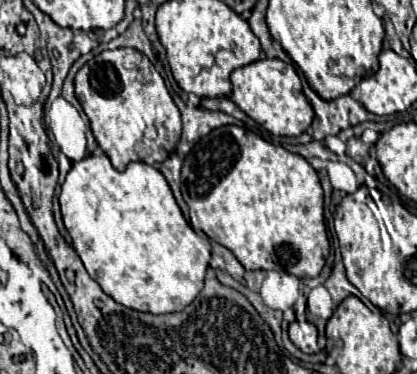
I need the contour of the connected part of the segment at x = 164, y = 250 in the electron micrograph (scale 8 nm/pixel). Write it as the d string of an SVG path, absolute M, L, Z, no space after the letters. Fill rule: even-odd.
M92 153L72 163L62 184L60 207L64 225L88 275L120 305L156 315L172 313L182 311L202 291L210 249L184 219L166 177L156 167L130 163L124 171L116 171L104 153Z

